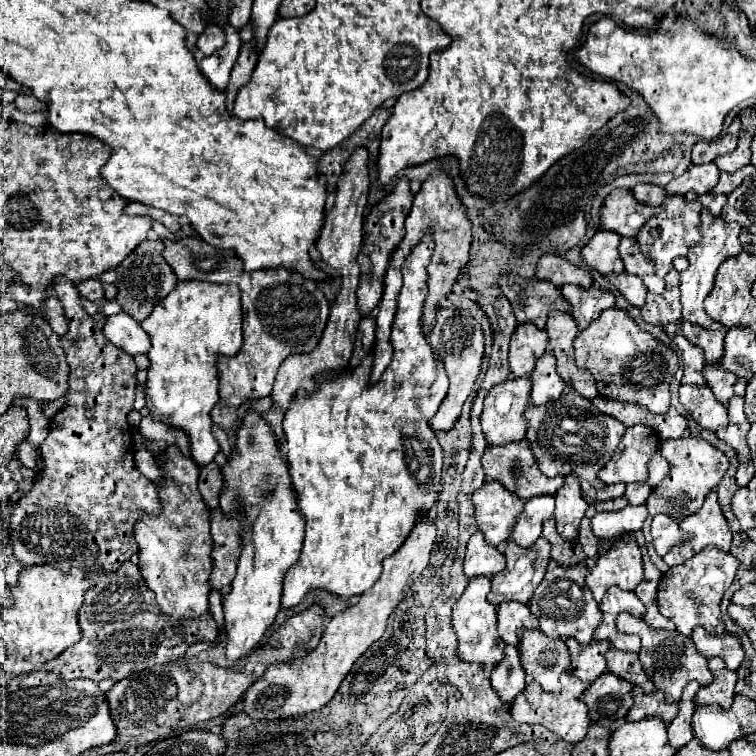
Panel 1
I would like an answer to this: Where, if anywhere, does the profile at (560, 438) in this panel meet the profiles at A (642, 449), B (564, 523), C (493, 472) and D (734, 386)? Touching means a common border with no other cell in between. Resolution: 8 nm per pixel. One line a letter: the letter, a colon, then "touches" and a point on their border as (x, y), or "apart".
A: touches (608, 460)
B: touches (579, 486)
C: touches (538, 462)
D: apart

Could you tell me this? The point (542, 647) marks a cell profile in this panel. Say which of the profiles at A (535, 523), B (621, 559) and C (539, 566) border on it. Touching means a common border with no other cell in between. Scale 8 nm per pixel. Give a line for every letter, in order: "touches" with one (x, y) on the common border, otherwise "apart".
A: apart
B: apart
C: apart

